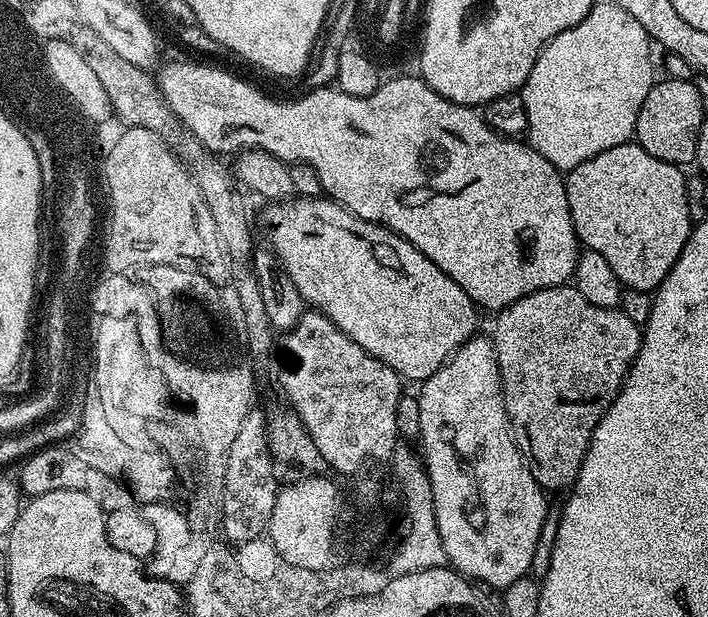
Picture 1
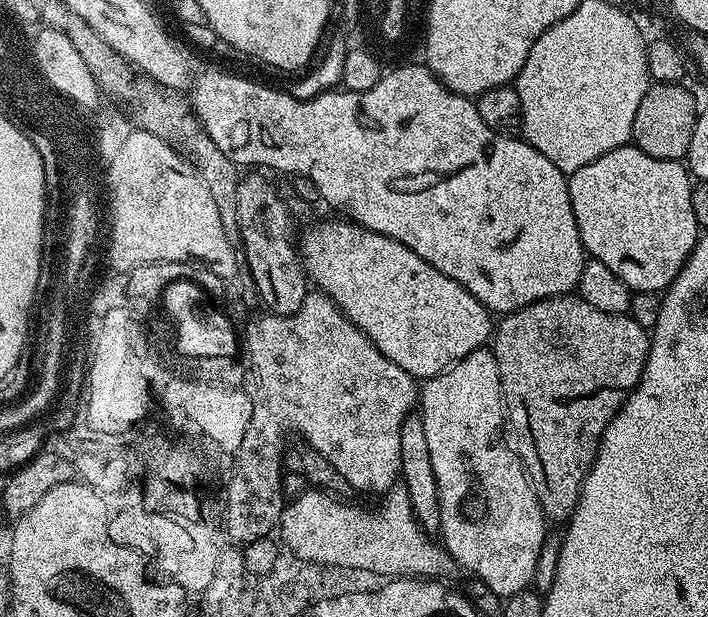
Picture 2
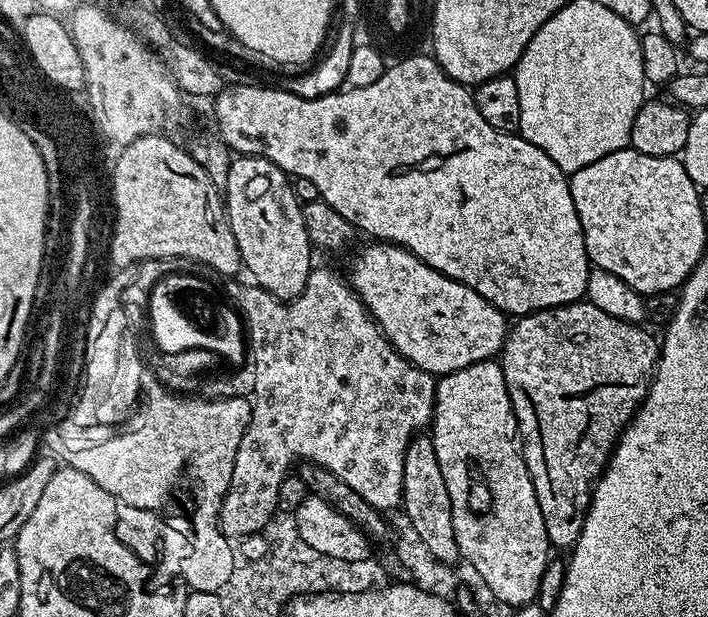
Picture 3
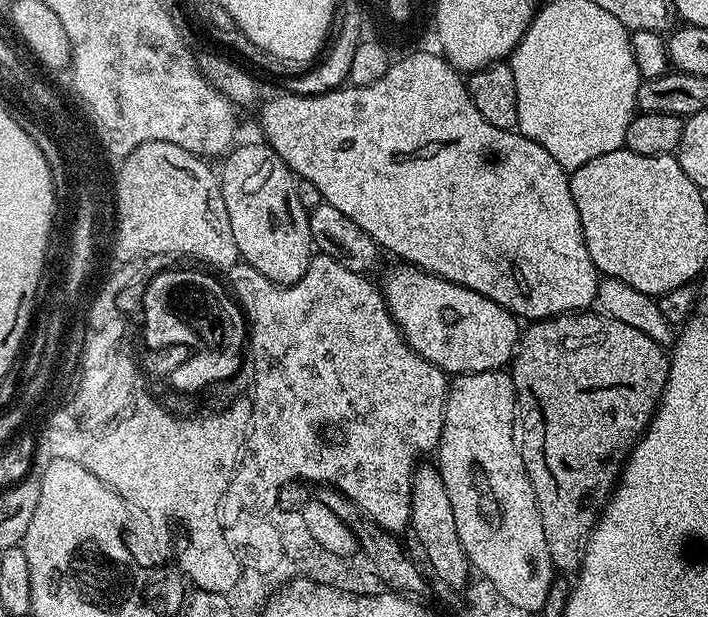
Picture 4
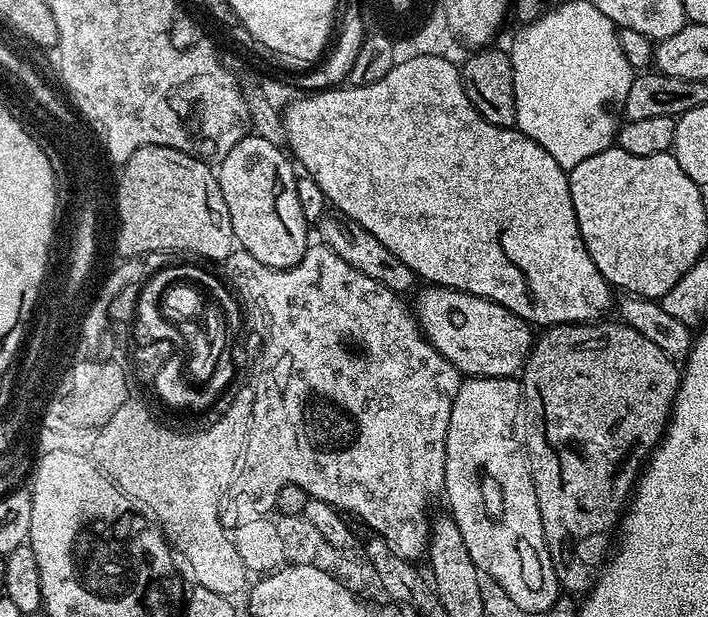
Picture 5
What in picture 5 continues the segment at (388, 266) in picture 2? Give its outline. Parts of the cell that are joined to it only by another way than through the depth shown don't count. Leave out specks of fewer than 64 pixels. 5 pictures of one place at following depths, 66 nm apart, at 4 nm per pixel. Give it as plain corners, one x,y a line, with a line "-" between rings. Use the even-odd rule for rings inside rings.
424,286
417,291
414,315
416,323
424,337
442,354
442,358
450,361
465,377
474,376
511,376
515,377
528,360
528,353
532,351
534,343
534,328
528,321
518,314
498,306
481,296
471,296
453,288
437,288

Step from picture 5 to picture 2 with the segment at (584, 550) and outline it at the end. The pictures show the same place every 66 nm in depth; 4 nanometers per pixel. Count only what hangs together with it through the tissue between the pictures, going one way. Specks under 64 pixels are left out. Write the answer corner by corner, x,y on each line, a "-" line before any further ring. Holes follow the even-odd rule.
579,295
551,296
509,312
495,325
490,350
496,355
500,389
504,392
506,420
516,431
514,447
528,470
540,505
549,521
566,522
572,517
586,474
600,448
600,439
616,412
642,378
646,366
649,329
638,326
631,315
606,314
581,300

